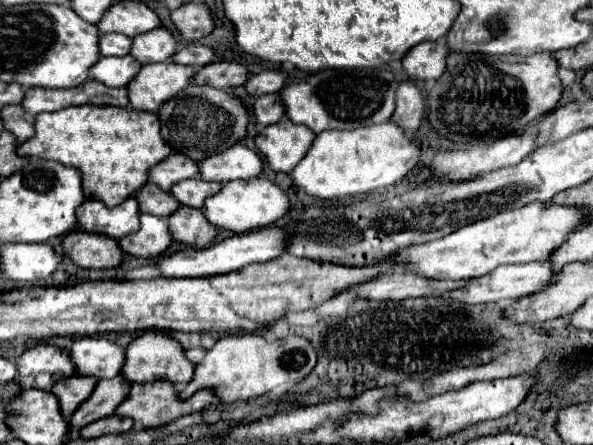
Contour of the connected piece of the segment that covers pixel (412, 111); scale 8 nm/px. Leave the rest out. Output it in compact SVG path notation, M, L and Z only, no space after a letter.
M401 82L395 96L395 112L391 120L405 132L415 132L421 126L425 100L421 90L413 82Z

